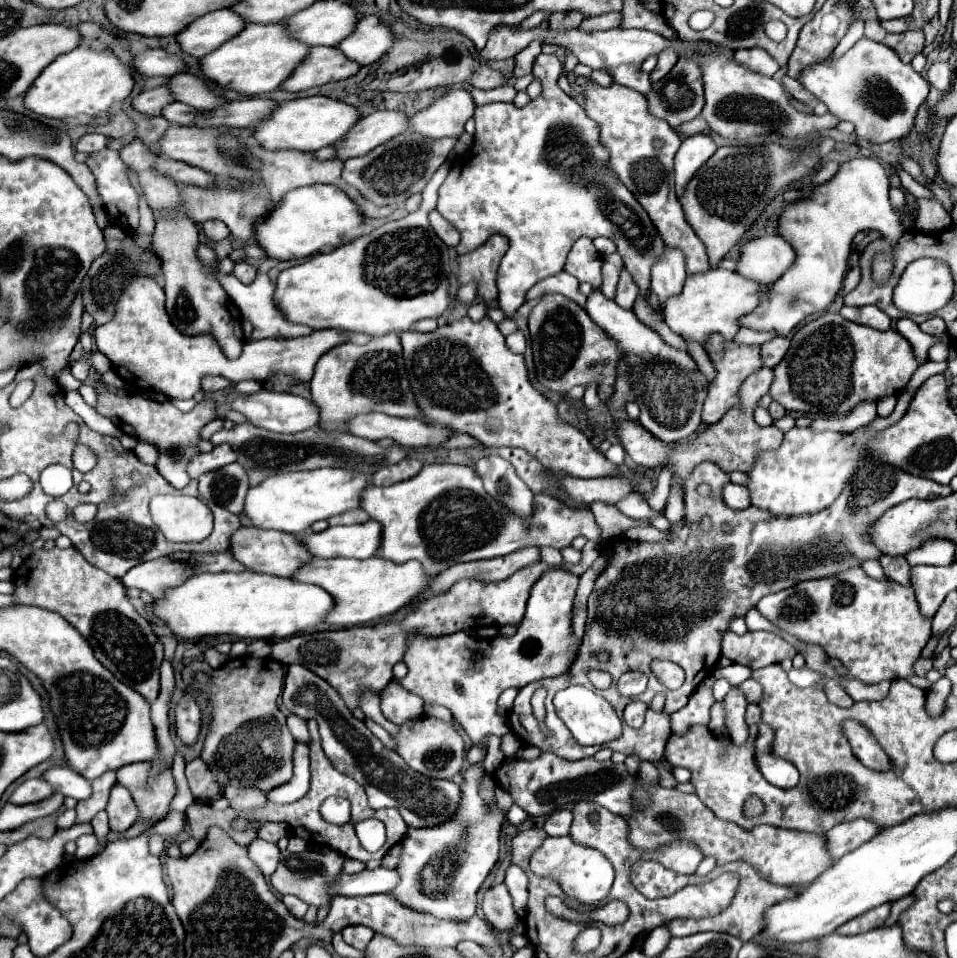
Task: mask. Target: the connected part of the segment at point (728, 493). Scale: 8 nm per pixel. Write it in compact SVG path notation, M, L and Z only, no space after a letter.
M726 484L722 490L722 498L724 498L724 504L732 510L744 510L750 506L750 496L744 486Z

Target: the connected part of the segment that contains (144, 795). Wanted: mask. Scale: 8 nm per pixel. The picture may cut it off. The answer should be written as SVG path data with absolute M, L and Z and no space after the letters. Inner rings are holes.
M134 762L120 768L118 784L130 790L138 808L138 820L162 820L176 796L172 768L152 774L150 762Z

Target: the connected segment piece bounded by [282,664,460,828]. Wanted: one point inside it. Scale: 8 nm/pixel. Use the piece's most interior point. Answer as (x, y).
(348, 744)

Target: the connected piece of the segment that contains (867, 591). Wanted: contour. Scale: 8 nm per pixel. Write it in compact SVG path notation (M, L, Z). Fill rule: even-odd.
M852 568L822 580L800 582L782 592L768 594L756 604L756 610L766 620L770 620L778 632L796 636L802 642L824 648L828 656L838 658L844 664L846 668L844 678L860 680L864 684L878 684L882 680L900 680L900 678L906 680L914 676L914 664L920 658L920 652L930 638L930 620L920 616L912 586L900 586L894 580L884 580L884 582L872 580L864 574L862 568Z

